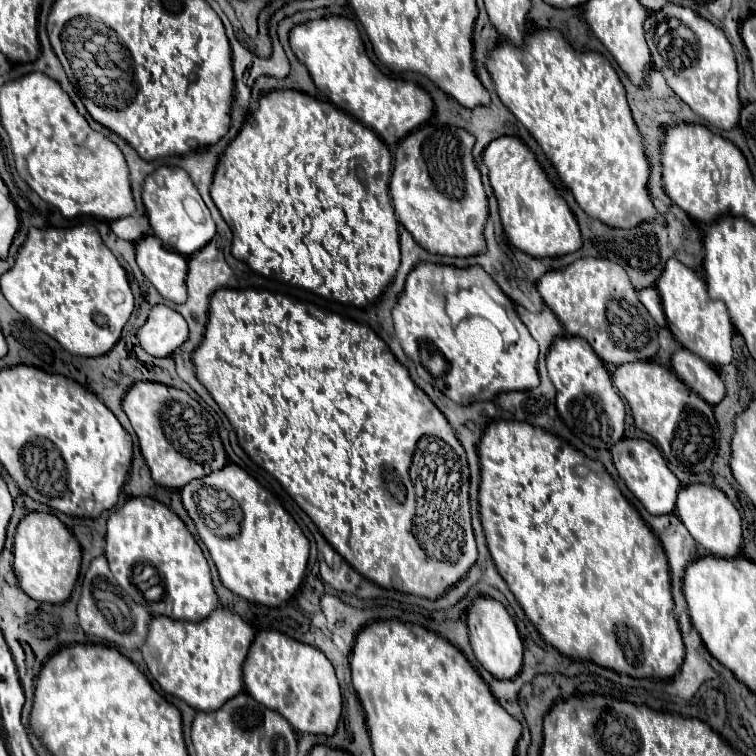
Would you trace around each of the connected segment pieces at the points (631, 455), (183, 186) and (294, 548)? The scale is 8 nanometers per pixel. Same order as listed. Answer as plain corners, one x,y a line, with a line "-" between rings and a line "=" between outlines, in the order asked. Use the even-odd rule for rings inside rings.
621,439
619,443
613,445
611,455
613,455
613,463
617,467
617,473
625,481
627,489
643,503
643,507
649,513
659,515
659,513
671,513
673,511
677,491
681,485
653,443
649,443
645,439
=
159,167
155,169
153,173
149,173
145,177
145,185
143,185
143,201
145,201
145,207
147,207
147,217
149,217
149,223
151,223
151,229
153,233
169,247
169,249
175,249
177,253
181,255
193,255
195,251
203,249
203,245
207,245
207,241
211,241
211,237
215,235
215,221
211,219
209,215
209,209
201,203
203,199
199,197
195,185
189,181
187,173
183,173
183,169
177,169
177,167
-
187,197
193,197
203,213
205,213
205,221
203,223
197,223
189,217
189,213
185,211
185,205
183,201
=
231,463
221,471
187,483
181,497
229,591
267,607
279,607
293,597
305,575
309,541
273,493

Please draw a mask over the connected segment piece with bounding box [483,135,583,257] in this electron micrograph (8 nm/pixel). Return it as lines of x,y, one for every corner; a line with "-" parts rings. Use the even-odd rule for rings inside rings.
505,135
493,139
483,153
483,163
489,169
489,181
499,201
505,235
517,249
531,257
559,257
583,245
577,219
569,205
547,179
545,171
541,177
541,165
535,155
517,137

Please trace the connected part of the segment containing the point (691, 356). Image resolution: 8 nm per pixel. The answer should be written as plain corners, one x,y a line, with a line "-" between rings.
679,349
671,357
671,367
675,375
709,405
717,405
725,397
725,385
717,371
707,365
701,357
687,349

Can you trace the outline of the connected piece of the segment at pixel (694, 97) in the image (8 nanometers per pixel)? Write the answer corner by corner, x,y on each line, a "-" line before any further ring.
667,3
645,21
645,39
649,43
653,65
663,73
669,87
699,117
721,129
733,129
739,123
741,101
737,95
737,63
725,33
699,17
695,11

